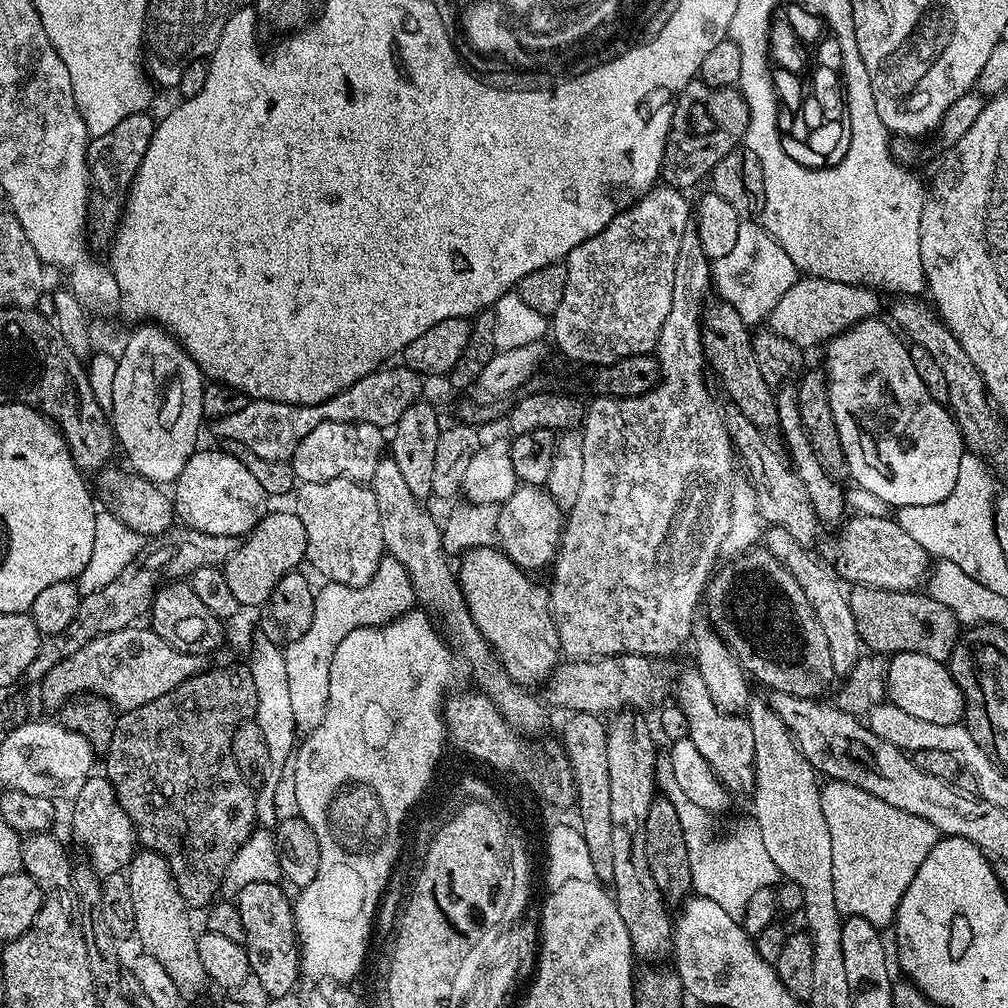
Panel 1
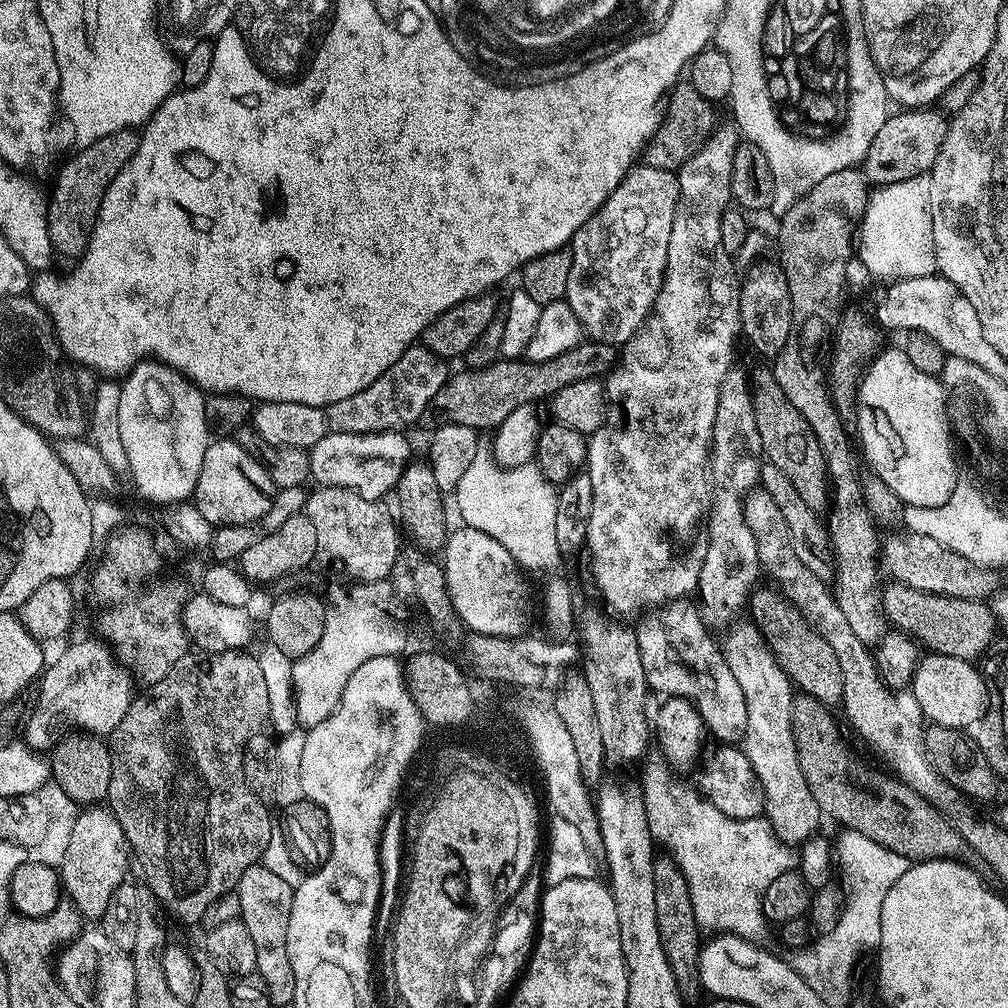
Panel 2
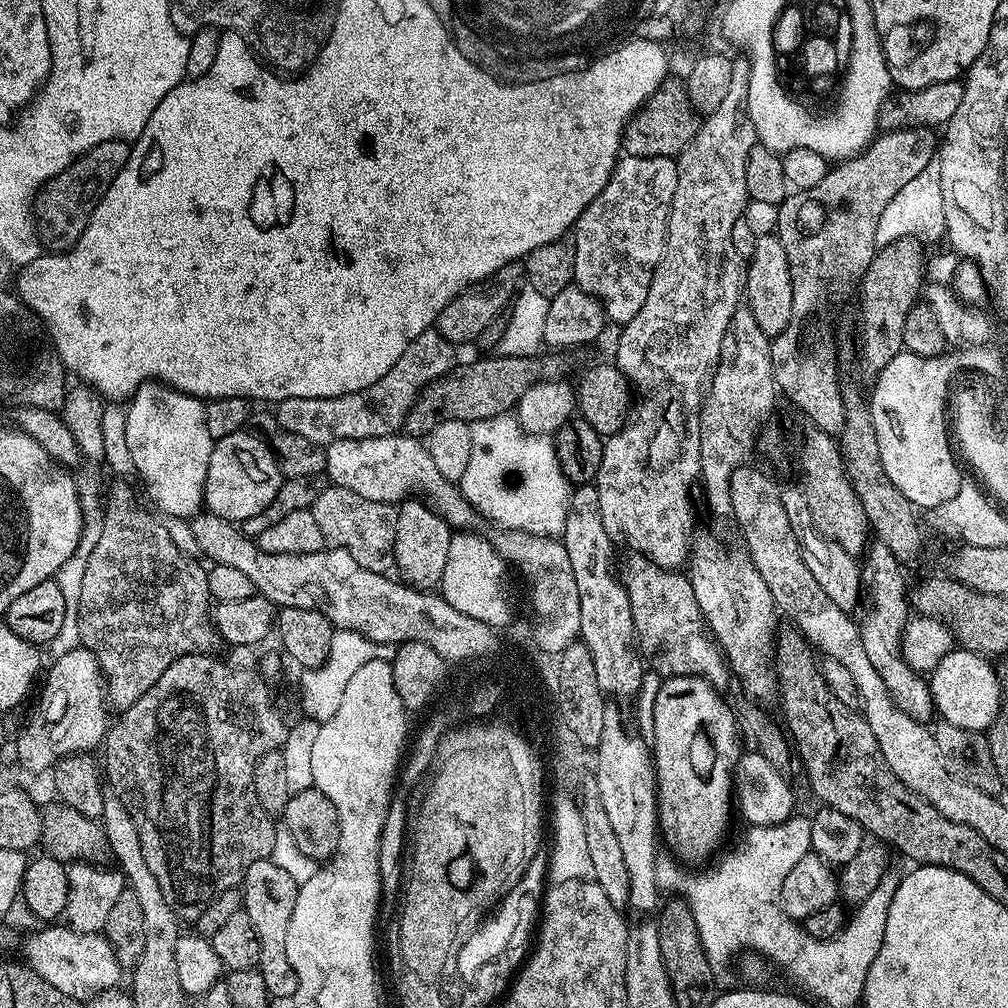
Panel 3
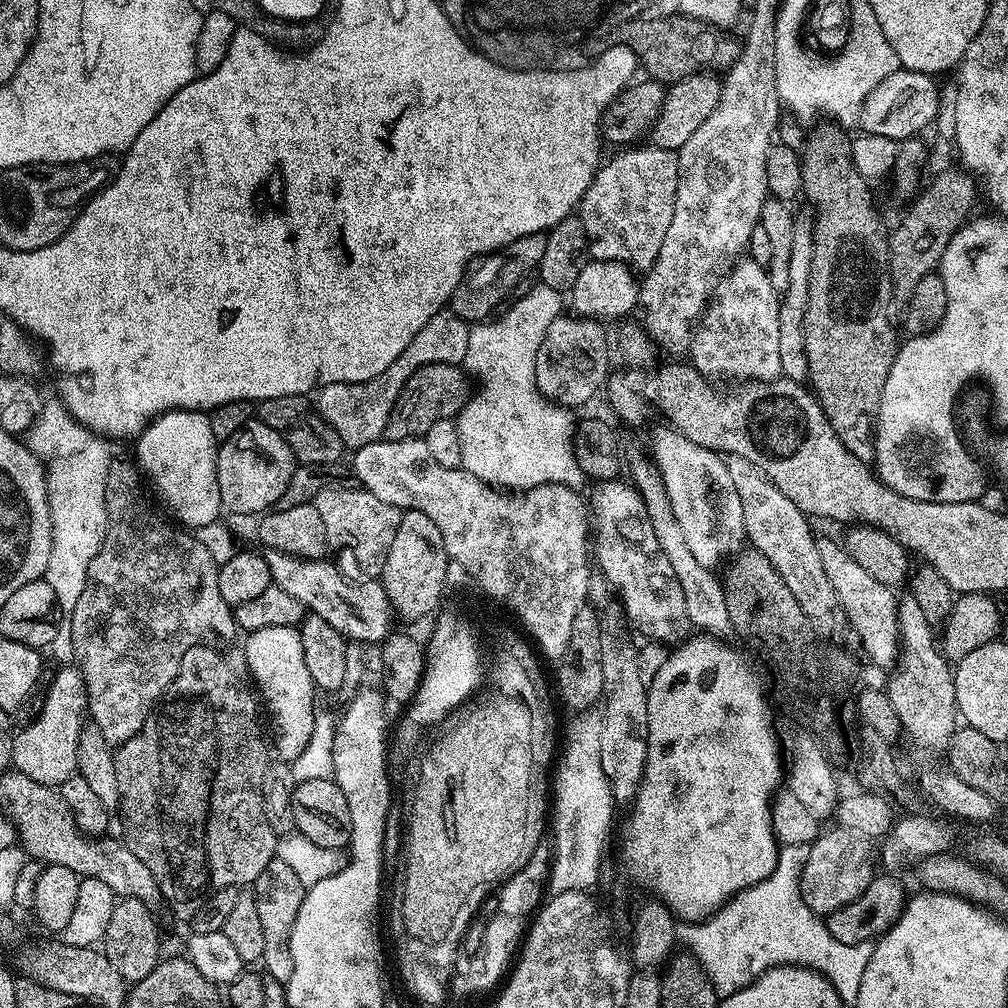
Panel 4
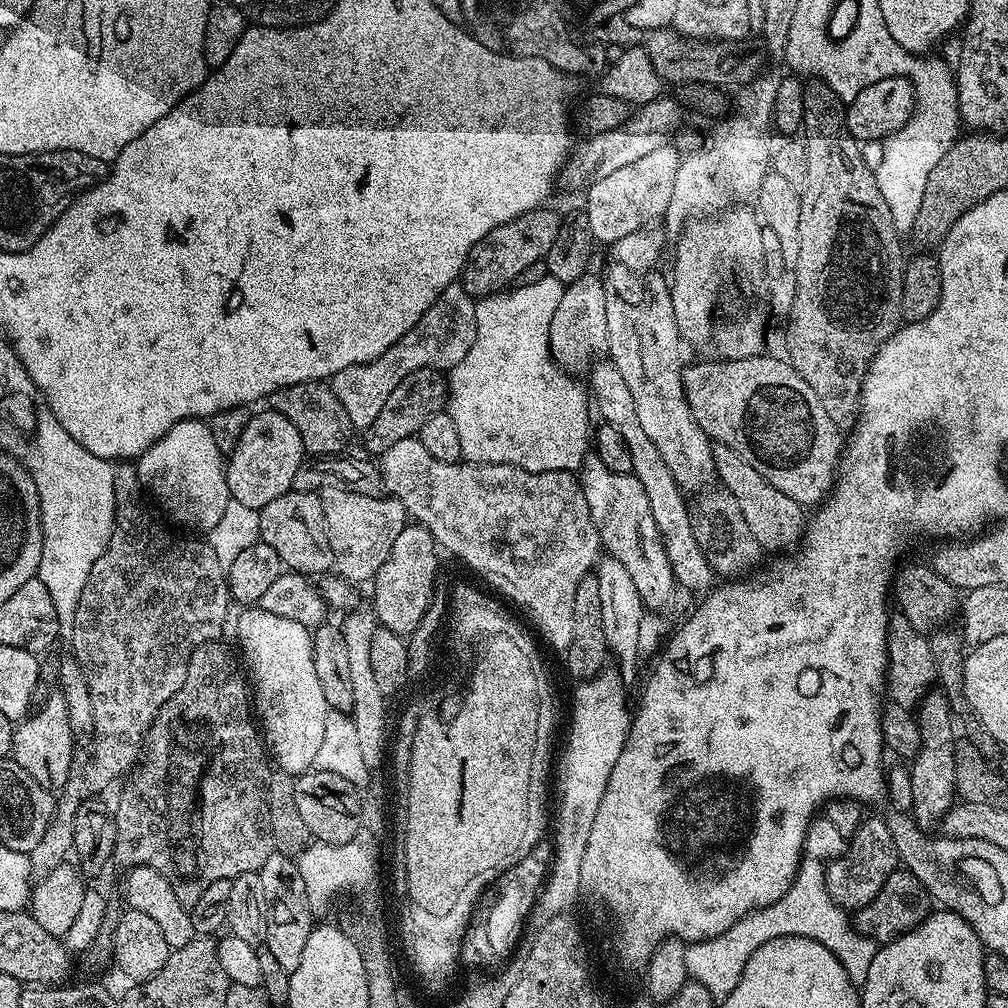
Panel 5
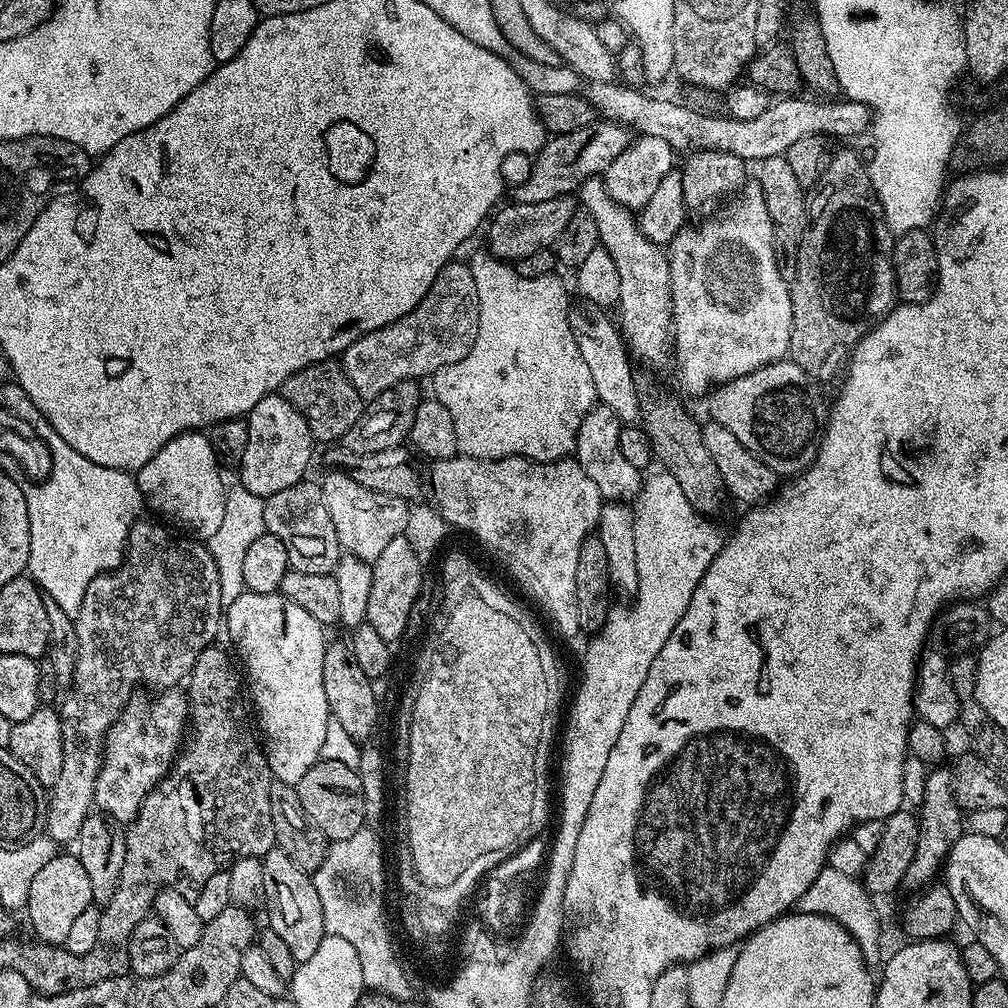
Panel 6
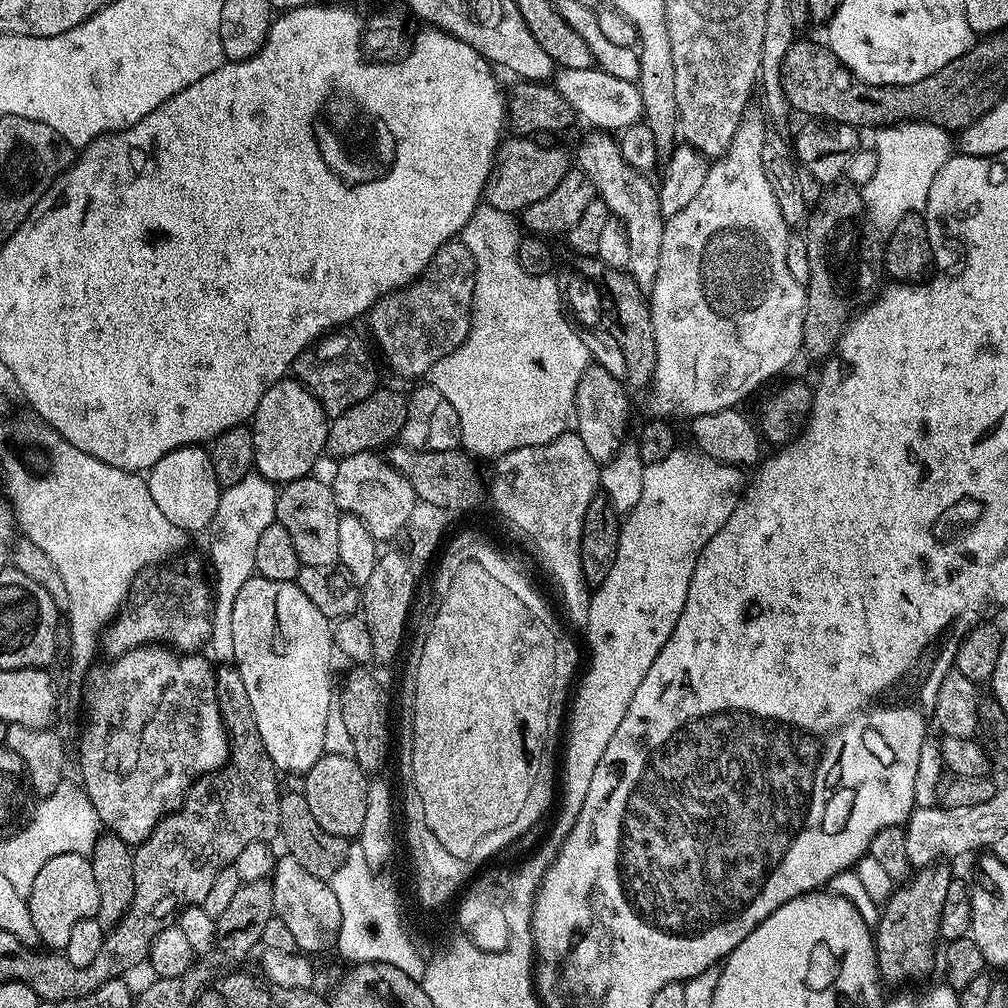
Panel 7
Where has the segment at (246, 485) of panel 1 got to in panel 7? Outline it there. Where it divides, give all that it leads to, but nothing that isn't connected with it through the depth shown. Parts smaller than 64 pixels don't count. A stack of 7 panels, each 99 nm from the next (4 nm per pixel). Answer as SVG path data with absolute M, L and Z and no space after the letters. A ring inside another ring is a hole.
M296 378L274 382L262 394L250 421L256 447L255 471L276 486L309 475L324 452L329 423L330 417L321 406L319 395L309 385Z

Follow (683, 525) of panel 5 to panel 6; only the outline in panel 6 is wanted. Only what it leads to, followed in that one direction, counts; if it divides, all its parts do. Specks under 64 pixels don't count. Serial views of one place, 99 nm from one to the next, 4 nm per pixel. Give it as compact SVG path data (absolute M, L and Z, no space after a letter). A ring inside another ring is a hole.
M577 319L572 325L572 333L578 342L578 354L582 354L582 362L586 362L586 367L590 370L590 378L599 403L612 410L623 423L635 423L634 420L638 420L640 416L640 396L638 391L636 392L630 354L619 327L608 320Z

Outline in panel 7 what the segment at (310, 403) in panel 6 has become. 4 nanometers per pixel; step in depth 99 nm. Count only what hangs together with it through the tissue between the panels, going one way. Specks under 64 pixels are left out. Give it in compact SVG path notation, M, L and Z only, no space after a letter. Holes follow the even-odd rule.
M336 330L325 335L315 345L314 351L303 352L292 363L291 371L303 383L314 385L320 404L329 417L342 414L350 406L367 400L377 391L376 368L372 365L372 356L368 353L367 346L358 337L351 336L348 330Z

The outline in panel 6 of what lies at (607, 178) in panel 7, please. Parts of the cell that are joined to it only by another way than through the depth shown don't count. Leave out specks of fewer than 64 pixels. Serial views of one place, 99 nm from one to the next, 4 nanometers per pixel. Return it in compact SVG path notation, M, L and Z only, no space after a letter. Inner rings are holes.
M603 179L587 180L580 187L578 200L583 211L594 218L600 244L618 272L619 295L615 307L620 308L618 327L627 350L646 367L660 368L667 360L669 363L672 344L672 287L665 249L640 233L637 217L629 209L608 197Z

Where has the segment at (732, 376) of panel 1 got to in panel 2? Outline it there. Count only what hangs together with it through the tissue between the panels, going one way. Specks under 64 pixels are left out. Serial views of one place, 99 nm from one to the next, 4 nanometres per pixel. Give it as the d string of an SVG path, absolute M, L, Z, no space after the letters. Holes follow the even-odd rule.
M771 367L756 368L750 379L754 420L761 434L761 446L767 463L778 466L794 482L794 490L802 494L802 500L808 506L824 510L830 504L830 484L826 479L828 471L822 454L822 446L818 446L818 438L814 438L814 430L810 430L810 422L790 406L790 398L782 394L782 386L774 378Z

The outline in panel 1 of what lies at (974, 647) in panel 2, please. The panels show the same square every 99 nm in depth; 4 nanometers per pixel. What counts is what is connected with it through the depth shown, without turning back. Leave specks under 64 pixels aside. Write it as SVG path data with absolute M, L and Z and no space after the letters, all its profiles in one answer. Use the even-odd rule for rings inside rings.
M853 587L847 593L848 605L858 628L861 645L876 654L913 652L947 661L962 635L955 614L920 590L895 592L885 588Z

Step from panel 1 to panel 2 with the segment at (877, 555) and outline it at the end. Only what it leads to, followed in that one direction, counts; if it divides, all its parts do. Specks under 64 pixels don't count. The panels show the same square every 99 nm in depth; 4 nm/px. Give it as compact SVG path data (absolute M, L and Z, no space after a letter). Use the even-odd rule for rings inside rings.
M907 530L892 532L883 537L878 560L889 572L891 579L898 584L905 584L914 590L922 590L939 596L953 596L963 600L980 600L988 598L997 591L998 585L991 571L972 565L966 558L947 549L941 542ZM985 596L985 597L984 597Z

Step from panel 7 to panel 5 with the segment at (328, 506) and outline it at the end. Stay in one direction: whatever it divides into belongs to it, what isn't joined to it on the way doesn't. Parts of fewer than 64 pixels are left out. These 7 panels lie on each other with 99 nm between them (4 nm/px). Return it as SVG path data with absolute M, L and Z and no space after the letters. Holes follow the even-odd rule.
M293 490L274 498L274 502L266 502L266 506L259 509L260 537L263 543L270 545L278 553L285 569L301 573L309 578L316 578L319 572L331 573L334 568L328 531L326 530L326 514L322 514L322 502L319 495L312 490Z

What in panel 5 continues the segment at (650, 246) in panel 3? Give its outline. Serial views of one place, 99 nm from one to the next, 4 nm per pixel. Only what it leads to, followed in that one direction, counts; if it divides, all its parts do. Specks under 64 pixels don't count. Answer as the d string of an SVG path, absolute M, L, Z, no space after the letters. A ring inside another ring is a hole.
M669 143L590 185L586 189L586 211L593 241L601 240L605 246L611 246L616 240L626 238L626 234L655 225L659 221L656 219L663 217L670 206L681 159L681 153Z

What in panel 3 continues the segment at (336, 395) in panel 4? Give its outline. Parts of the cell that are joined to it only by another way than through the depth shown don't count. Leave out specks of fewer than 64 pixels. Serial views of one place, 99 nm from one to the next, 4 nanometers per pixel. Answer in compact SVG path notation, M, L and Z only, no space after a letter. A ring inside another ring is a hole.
M423 332L410 342L410 346L406 346L406 354L402 354L402 358L398 358L398 362L394 362L394 366L390 366L390 370L386 370L374 386L334 398L286 398L275 405L276 421L283 431L302 434L302 438L321 446L332 444L335 440L395 436L404 428L404 419L420 391L456 367L456 352L457 345L442 338L440 332Z

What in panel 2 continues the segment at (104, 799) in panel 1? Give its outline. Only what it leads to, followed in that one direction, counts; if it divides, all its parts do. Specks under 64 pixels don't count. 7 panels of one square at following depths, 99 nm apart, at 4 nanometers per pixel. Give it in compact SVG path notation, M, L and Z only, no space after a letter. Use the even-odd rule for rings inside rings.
M88 806L72 824L68 841L64 844L64 857L58 863L58 873L63 893L71 900L81 917L88 922L99 921L114 890L125 883L130 864L128 839L116 815L107 806Z

